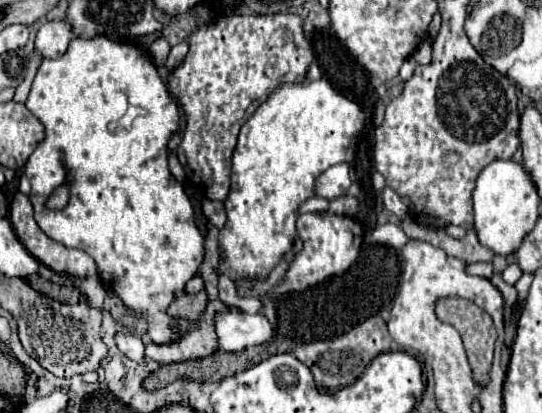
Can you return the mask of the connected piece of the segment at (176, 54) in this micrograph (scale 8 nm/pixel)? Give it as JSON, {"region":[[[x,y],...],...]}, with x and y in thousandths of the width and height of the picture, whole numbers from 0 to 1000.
{"region":[[[332,102],[332,107],[317,111],[317,116],[314,116],[314,136],[310,136],[310,145],[306,145],[306,165],[310,165],[310,169],[321,169],[321,165],[339,145],[343,126],[347,126],[347,107],[343,107],[343,102]]]}

